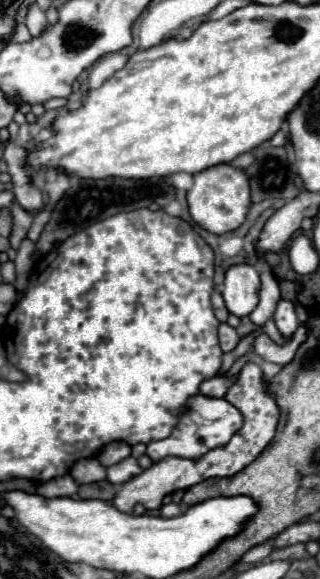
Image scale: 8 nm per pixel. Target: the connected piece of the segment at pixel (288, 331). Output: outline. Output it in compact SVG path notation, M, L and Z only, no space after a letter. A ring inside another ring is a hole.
M279 300L277 310L275 310L275 314L273 314L273 320L275 320L279 332L281 332L285 338L291 338L293 332L297 330L297 326L299 326L299 320L297 320L297 314L295 314L295 308L293 308L293 302L289 302L289 300Z

